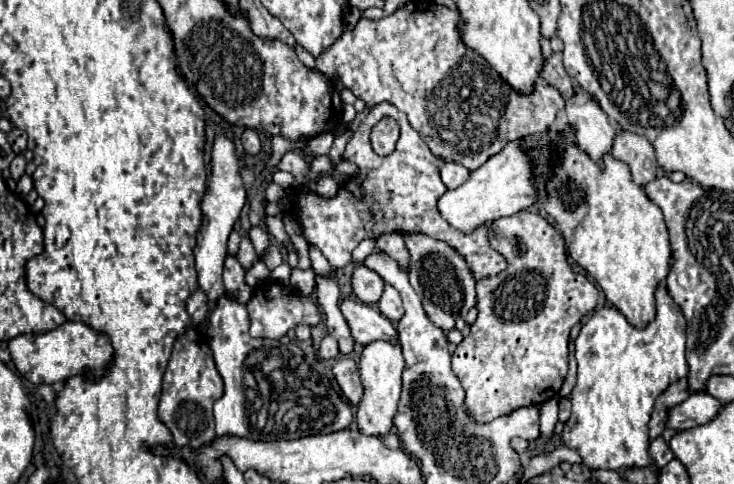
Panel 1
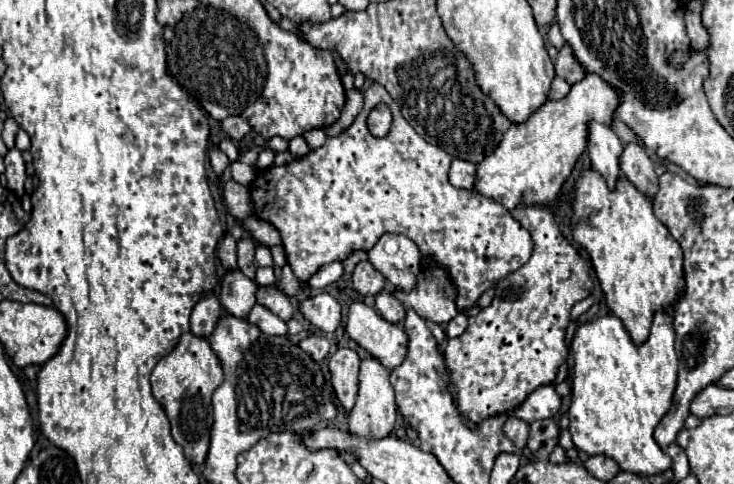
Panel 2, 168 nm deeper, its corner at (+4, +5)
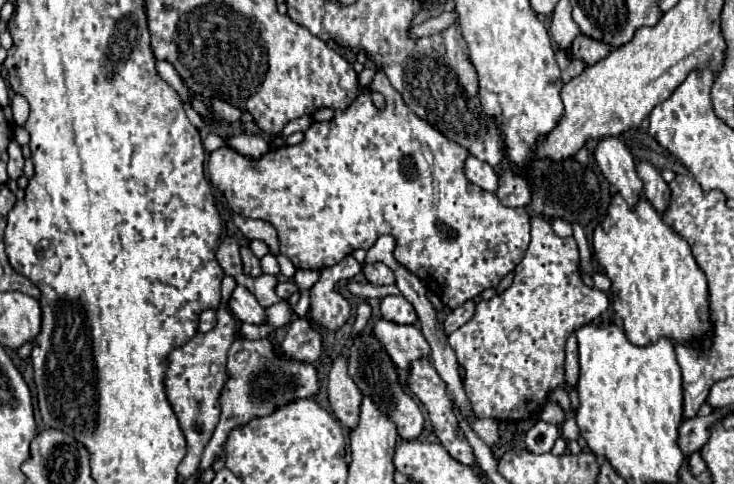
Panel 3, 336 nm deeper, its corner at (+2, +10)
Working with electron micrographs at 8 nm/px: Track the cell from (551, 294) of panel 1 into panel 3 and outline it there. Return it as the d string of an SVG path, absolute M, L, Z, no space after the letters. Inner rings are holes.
M532 216L532 240L526 250L524 260L514 268L514 282L500 296L490 300L480 300L470 322L460 326L448 336L450 348L456 352L460 366L464 366L464 390L472 402L472 410L478 418L494 420L528 420L540 412L548 394L556 386L566 386L564 382L564 346L568 336L590 324L592 318L600 318L610 300L604 292L590 288L582 280L580 272L580 252L576 240L560 238L554 234L548 220L542 216Z

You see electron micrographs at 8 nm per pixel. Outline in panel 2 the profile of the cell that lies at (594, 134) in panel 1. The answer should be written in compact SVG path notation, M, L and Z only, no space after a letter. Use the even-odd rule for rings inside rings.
M590 123L588 127L588 153L592 161L592 169L600 173L610 189L616 187L616 181L620 179L620 155L624 151L620 139L616 133L602 123Z

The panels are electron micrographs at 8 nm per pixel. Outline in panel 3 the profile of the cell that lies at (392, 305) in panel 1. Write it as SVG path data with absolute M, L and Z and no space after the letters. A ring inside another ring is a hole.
M386 296L380 304L382 316L396 324L414 324L416 310L404 296Z

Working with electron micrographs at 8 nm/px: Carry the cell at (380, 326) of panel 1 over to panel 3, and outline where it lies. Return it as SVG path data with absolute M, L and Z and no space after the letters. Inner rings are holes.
M380 318L372 322L372 332L388 352L392 362L402 370L408 370L412 360L430 354L430 346L416 326L404 326Z

